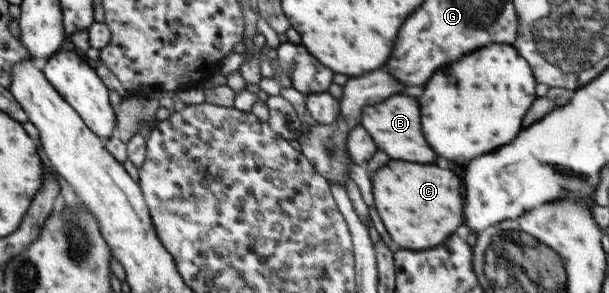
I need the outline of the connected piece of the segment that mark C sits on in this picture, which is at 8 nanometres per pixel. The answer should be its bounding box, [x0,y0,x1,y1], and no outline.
[373,160,463,250]

